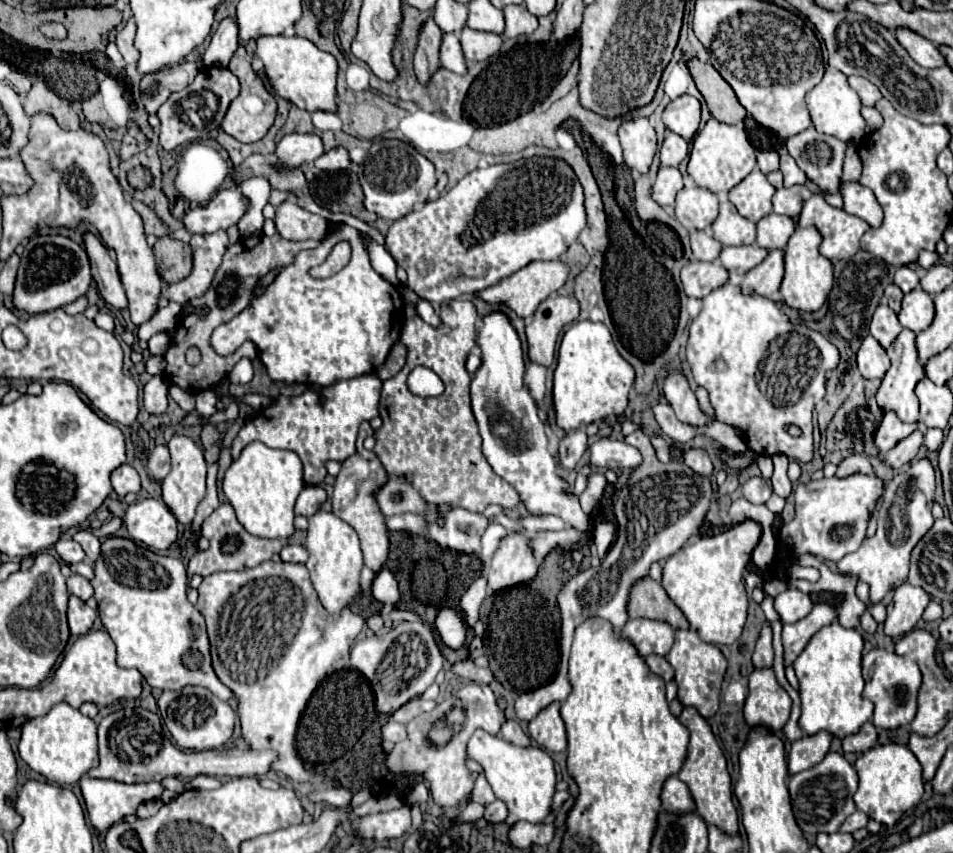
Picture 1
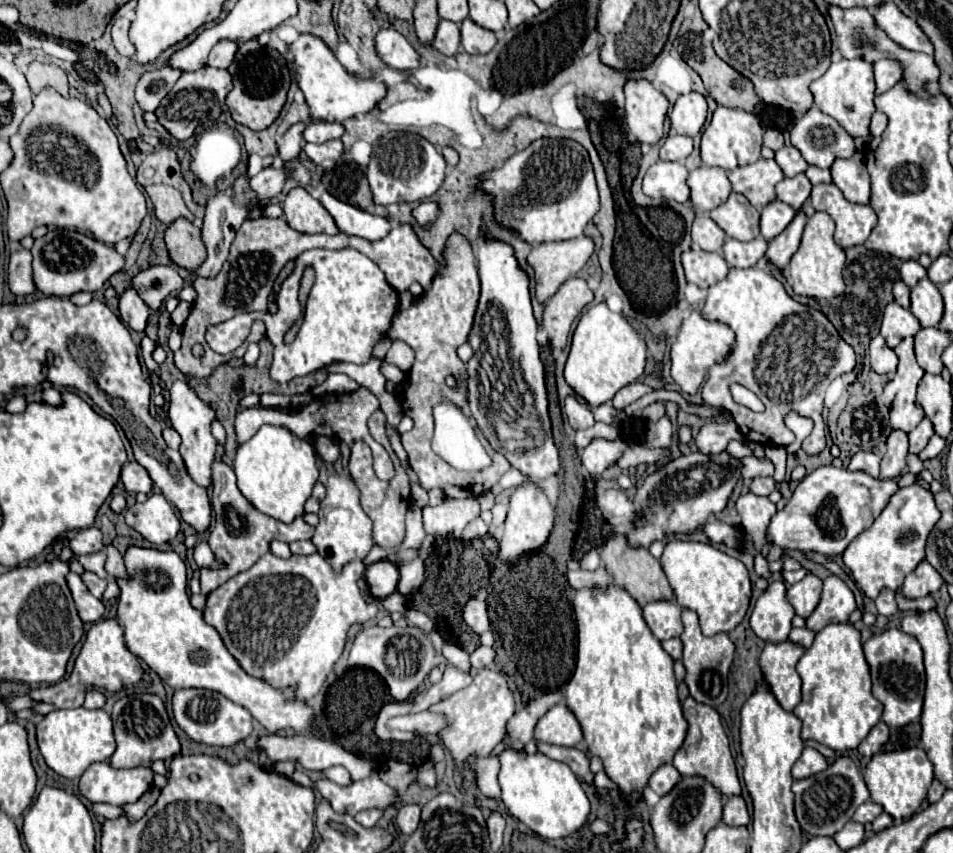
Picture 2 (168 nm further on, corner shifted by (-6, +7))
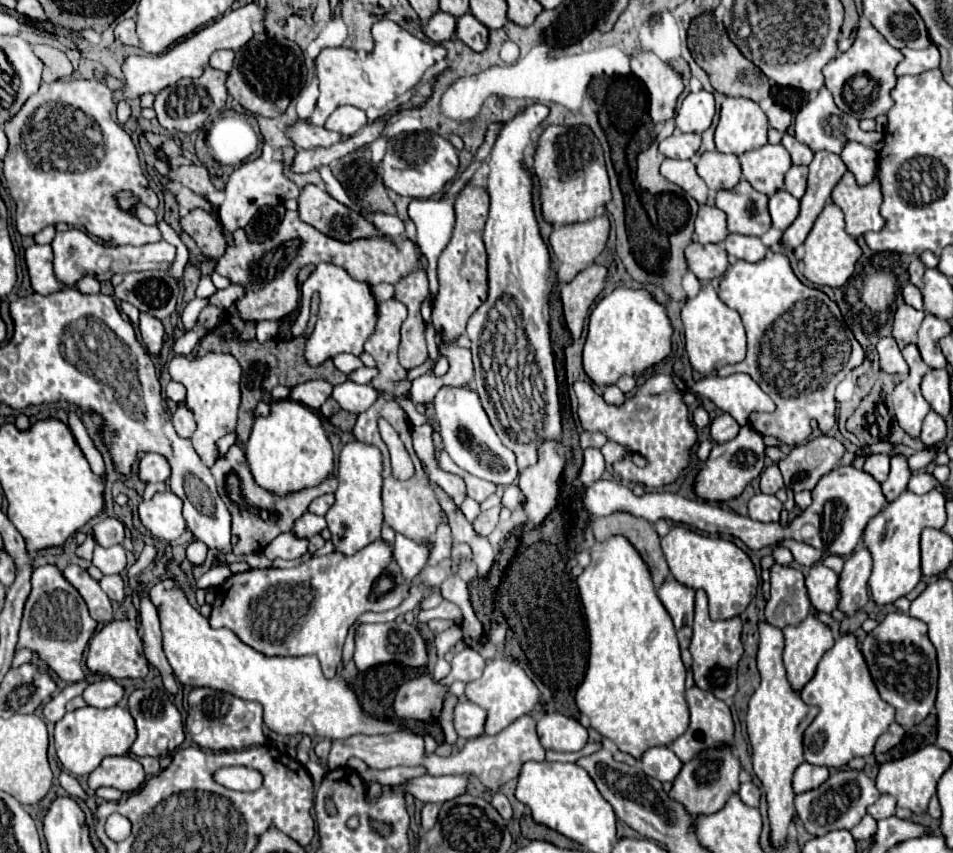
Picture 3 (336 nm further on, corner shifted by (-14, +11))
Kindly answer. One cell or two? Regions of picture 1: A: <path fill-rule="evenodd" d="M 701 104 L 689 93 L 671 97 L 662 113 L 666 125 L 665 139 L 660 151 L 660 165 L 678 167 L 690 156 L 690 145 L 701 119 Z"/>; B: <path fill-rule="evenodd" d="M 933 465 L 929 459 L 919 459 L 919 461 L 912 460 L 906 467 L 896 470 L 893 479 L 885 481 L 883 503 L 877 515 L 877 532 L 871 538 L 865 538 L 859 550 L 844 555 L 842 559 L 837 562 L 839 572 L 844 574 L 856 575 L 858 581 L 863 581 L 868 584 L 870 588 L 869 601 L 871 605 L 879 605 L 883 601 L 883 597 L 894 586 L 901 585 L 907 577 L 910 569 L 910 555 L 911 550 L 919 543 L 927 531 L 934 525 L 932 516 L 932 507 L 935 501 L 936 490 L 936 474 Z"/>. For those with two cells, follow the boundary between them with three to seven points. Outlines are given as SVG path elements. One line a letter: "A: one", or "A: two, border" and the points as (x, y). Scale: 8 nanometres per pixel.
A: two, border (667, 130), (670, 129), (680, 134), (690, 143)
B: one

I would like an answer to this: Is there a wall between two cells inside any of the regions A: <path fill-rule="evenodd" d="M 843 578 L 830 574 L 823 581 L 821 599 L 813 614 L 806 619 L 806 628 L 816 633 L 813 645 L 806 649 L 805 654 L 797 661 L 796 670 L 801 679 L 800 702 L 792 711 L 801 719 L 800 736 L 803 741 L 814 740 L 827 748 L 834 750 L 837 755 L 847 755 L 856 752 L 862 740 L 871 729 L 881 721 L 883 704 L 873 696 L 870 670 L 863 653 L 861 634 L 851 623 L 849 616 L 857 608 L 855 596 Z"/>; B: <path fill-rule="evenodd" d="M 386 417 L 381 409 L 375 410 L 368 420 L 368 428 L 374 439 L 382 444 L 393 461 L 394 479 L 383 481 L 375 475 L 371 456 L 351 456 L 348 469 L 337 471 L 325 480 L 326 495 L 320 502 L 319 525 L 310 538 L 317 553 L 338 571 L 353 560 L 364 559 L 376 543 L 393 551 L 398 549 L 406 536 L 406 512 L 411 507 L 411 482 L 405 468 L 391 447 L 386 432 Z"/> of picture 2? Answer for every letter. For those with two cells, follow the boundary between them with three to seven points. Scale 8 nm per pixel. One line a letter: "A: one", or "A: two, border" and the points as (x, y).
A: two, border (847, 623), (831, 623), (825, 625), (816, 633)
B: two, border (348, 469), (359, 490), (361, 507), (372, 522), (371, 537), (374, 542)

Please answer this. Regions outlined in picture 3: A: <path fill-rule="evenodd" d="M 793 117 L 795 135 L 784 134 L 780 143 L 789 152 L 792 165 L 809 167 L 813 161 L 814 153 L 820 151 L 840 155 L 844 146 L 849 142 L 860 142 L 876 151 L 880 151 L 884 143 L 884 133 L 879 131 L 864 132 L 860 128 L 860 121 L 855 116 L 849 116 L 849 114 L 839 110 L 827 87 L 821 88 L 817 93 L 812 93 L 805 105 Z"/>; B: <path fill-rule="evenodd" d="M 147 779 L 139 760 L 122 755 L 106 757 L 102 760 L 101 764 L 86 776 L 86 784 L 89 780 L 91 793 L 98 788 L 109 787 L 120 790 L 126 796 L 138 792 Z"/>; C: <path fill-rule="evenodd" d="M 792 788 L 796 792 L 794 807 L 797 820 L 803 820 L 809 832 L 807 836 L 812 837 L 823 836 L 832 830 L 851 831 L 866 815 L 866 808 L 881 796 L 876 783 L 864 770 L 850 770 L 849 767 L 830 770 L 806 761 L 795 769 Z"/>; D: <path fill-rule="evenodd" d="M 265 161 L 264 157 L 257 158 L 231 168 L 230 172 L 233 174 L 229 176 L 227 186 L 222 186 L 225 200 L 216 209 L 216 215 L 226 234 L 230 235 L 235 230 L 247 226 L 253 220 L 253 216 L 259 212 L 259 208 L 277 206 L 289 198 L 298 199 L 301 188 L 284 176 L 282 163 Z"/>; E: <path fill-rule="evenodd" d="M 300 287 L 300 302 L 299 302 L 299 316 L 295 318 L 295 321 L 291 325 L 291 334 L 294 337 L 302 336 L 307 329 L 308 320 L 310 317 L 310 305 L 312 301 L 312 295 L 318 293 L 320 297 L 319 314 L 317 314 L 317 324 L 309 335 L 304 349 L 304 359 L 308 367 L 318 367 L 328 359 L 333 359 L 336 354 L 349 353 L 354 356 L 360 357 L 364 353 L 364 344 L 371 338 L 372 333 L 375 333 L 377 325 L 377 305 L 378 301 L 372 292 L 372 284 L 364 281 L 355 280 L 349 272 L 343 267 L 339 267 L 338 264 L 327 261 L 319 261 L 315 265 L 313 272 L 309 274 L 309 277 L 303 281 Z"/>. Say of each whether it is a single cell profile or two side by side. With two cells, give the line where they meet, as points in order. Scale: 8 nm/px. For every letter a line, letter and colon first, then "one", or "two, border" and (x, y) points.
A: two, border (794, 135), (804, 143), (814, 152)
B: one
C: two, border (831, 770), (819, 785), (796, 794)
D: one
E: one

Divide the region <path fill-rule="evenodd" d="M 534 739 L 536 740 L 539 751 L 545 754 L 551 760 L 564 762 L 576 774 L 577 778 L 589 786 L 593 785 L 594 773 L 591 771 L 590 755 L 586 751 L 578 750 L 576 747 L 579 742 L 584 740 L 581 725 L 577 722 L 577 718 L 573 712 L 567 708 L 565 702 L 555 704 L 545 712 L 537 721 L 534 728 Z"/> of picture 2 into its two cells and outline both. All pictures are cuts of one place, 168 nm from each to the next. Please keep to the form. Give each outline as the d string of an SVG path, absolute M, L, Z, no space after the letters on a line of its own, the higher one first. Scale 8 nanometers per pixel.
M565 702L555 704L537 721L534 728L536 743L574 748L584 740L581 725Z
M537 743L537 746L539 751L551 760L567 764L581 782L593 785L594 773L589 768L590 755L586 751L578 750L576 747L565 748L546 743Z

